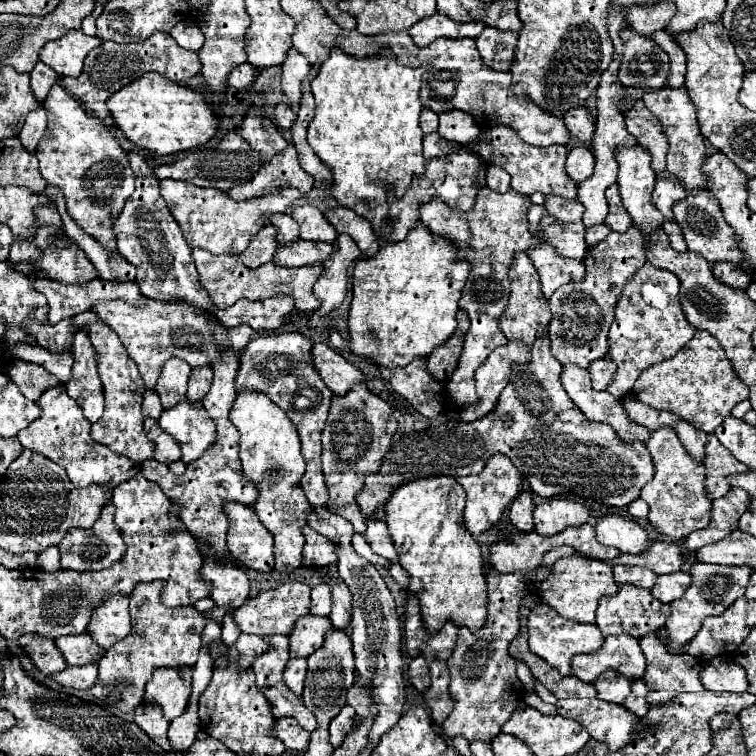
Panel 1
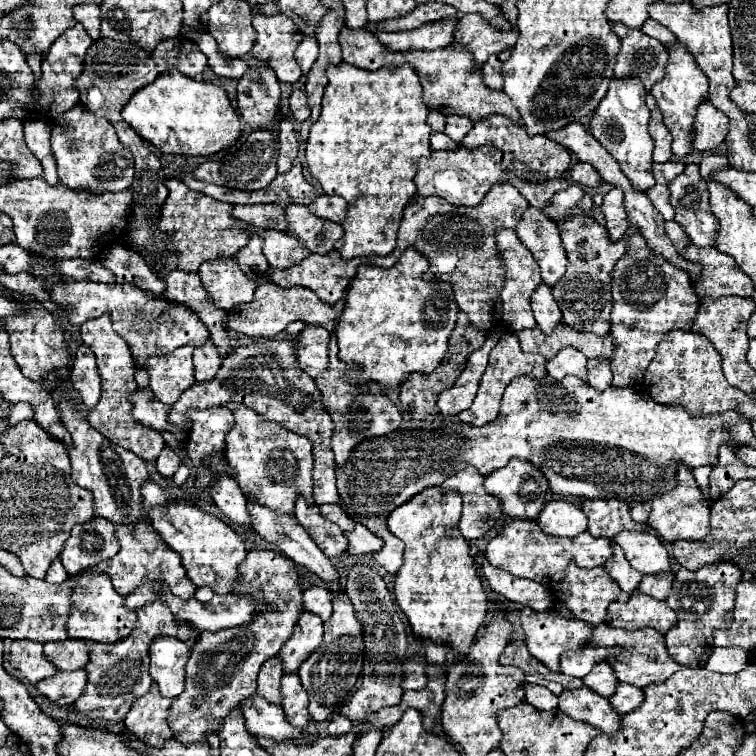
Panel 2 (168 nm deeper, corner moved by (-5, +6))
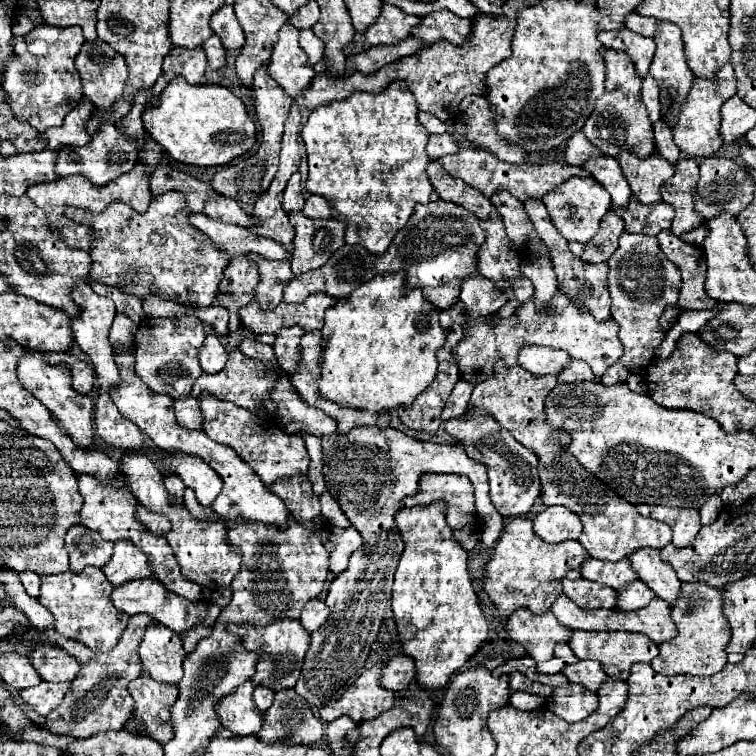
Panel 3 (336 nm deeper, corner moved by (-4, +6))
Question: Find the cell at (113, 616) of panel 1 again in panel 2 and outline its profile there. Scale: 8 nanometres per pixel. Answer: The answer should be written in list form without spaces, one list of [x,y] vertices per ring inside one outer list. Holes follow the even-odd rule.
[[[84,571],[78,573],[78,581],[72,589],[72,613],[68,613],[68,637],[98,641],[98,643],[116,643],[130,635],[136,623],[136,613],[124,607],[124,597],[118,595],[104,573]]]

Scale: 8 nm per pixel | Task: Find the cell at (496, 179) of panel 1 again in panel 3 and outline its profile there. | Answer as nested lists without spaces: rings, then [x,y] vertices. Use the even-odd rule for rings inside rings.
[[[527,199],[525,209],[527,209],[527,215],[531,217],[539,237],[543,239],[543,243],[547,243],[547,247],[551,251],[551,261],[553,261],[553,269],[557,273],[559,291],[565,293],[573,305],[587,305],[587,309],[595,321],[611,319],[611,313],[609,313],[611,299],[609,299],[609,291],[607,291],[607,263],[599,263],[599,265],[585,263],[577,255],[573,255],[569,249],[569,241],[563,239],[563,235],[559,235],[557,227],[551,223],[547,207],[545,207],[545,203],[541,203],[541,199]]]

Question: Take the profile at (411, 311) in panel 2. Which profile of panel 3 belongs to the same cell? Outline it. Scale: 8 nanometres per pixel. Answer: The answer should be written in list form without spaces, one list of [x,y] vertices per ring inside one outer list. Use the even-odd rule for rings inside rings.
[[[381,273],[325,311],[325,327],[321,331],[327,347],[323,351],[323,373],[319,381],[319,391],[325,399],[367,411],[391,411],[399,405],[411,405],[435,379],[439,365],[437,349],[443,347],[445,341],[445,331],[439,323],[441,309],[427,303],[421,289],[407,289],[403,281],[403,273]]]

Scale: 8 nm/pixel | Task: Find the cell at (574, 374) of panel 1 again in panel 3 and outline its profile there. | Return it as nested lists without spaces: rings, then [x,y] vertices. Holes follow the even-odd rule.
[[[525,347],[523,351],[519,351],[517,361],[523,369],[531,371],[533,375],[555,375],[557,377],[571,363],[571,355],[559,349]]]

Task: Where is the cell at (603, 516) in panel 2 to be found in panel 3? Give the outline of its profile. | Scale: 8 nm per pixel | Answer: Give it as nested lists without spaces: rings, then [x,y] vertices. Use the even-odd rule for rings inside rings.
[[[497,359],[495,373],[477,383],[471,395],[471,403],[465,415],[483,409],[489,413],[501,427],[505,427],[523,447],[535,451],[539,457],[539,479],[541,479],[541,501],[545,505],[565,505],[575,511],[583,521],[581,545],[595,559],[619,561],[639,547],[665,547],[671,541],[671,527],[667,523],[655,521],[651,517],[641,517],[635,505],[627,503],[613,491],[607,491],[599,479],[593,479],[573,457],[561,455],[561,447],[569,443],[569,435],[555,431],[545,423],[543,403],[547,393],[557,385],[553,375],[531,375],[521,365],[507,367],[503,359]]]

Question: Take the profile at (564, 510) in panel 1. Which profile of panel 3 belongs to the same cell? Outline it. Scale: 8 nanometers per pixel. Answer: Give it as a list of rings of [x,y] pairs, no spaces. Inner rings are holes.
[[[553,505],[541,511],[533,519],[533,531],[547,543],[561,543],[567,539],[579,539],[581,519],[563,505]]]

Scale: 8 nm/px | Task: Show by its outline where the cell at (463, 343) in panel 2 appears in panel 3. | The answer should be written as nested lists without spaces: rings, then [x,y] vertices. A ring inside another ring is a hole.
[[[455,323],[455,325],[451,325],[451,327],[447,329],[447,341],[445,341],[443,349],[439,349],[439,371],[437,371],[433,383],[427,387],[427,391],[423,391],[421,395],[417,395],[417,399],[415,399],[411,405],[397,409],[399,419],[401,419],[407,427],[417,429],[417,431],[427,431],[427,433],[431,433],[431,435],[439,429],[439,425],[441,425],[441,409],[443,409],[443,405],[447,403],[447,399],[449,399],[455,383],[457,383],[459,377],[461,377],[461,375],[459,375],[459,365],[455,363],[455,357],[453,357],[453,347],[455,347],[463,337],[465,337],[465,327],[463,327],[461,323]]]

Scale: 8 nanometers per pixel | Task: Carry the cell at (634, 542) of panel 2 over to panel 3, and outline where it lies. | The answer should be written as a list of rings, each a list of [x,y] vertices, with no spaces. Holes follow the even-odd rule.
[[[641,547],[631,553],[629,557],[633,571],[639,575],[639,579],[663,601],[669,605],[675,601],[675,595],[679,593],[679,579],[669,563],[665,563],[659,555],[659,549],[655,547]]]

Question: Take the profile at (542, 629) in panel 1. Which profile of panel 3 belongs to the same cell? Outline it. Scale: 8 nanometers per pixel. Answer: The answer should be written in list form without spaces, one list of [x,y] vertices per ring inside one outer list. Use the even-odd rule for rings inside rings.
[[[519,607],[507,621],[511,639],[521,643],[537,663],[549,661],[557,643],[569,643],[573,631],[563,627],[551,611],[543,615],[531,613],[527,607]]]

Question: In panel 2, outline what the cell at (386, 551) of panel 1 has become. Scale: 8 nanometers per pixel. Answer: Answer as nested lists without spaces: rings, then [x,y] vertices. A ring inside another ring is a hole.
[[[356,523],[354,531],[346,533],[348,539],[348,551],[350,555],[364,555],[364,553],[374,553],[382,547],[382,541],[372,535],[372,531],[368,531],[366,527],[362,527],[360,523]]]

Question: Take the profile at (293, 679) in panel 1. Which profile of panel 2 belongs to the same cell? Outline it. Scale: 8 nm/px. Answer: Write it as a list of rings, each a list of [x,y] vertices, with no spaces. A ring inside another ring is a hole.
[[[284,675],[282,677],[282,703],[280,707],[284,709],[284,713],[288,715],[288,721],[300,729],[302,733],[306,733],[308,723],[310,723],[310,713],[308,713],[308,695],[300,685],[298,675]]]

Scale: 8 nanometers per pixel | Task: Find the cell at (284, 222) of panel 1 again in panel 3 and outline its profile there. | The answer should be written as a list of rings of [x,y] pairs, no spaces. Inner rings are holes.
[[[219,195],[219,199],[211,199],[211,203],[207,203],[203,213],[211,219],[241,225],[241,227],[255,227],[259,223],[259,219],[255,215],[245,213],[237,201],[223,197],[223,195]]]

